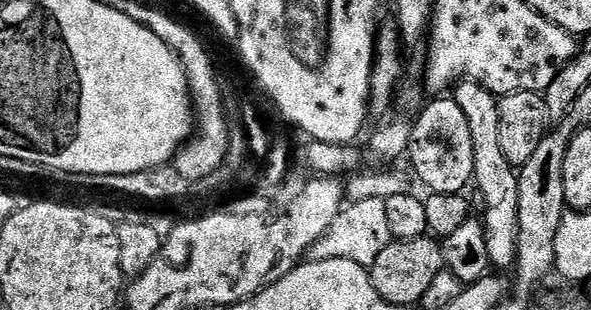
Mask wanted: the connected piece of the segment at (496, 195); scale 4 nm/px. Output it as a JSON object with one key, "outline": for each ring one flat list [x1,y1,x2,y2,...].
{"outline":[[458,81,451,96,459,103,467,123,471,127,471,143,475,147,475,167,472,184,481,192,485,204,483,224,487,235,487,255,494,270,512,270,516,263,516,235,519,227,519,183,518,170,503,155,499,148,499,100,497,94,487,91,474,81]]}

